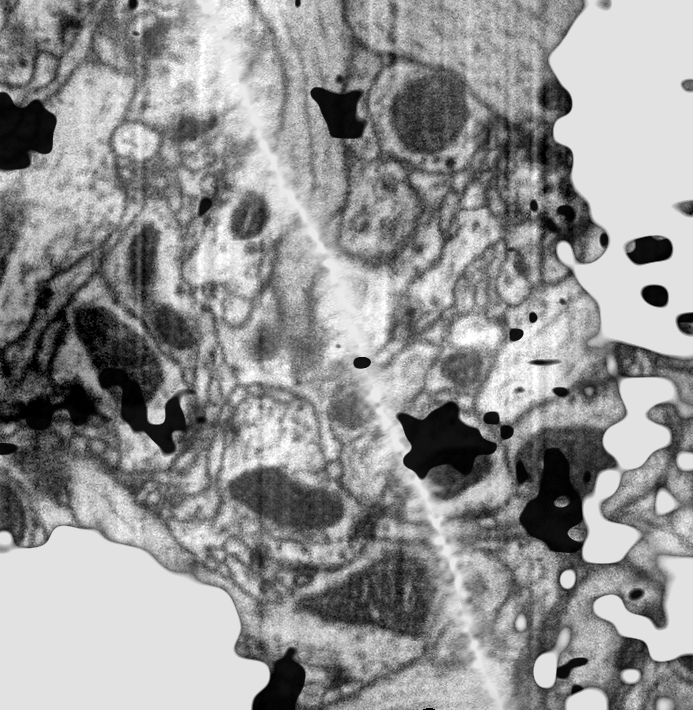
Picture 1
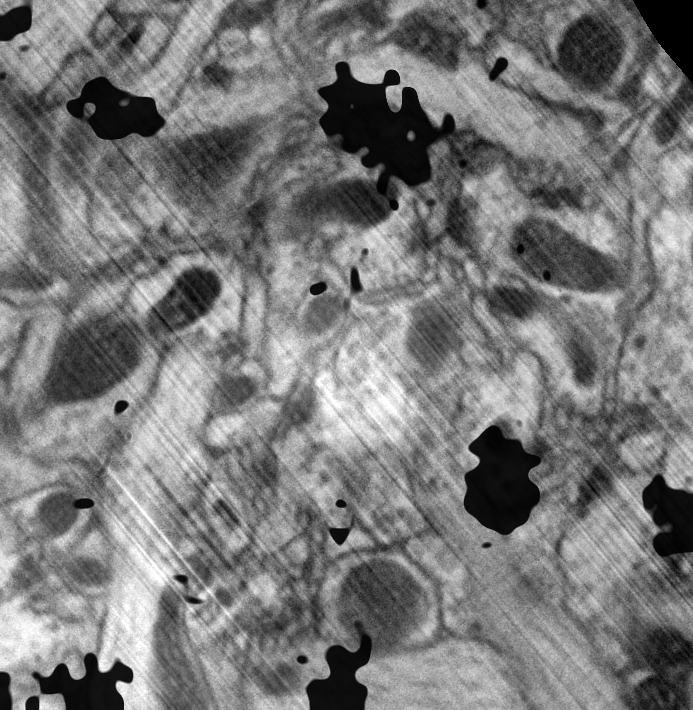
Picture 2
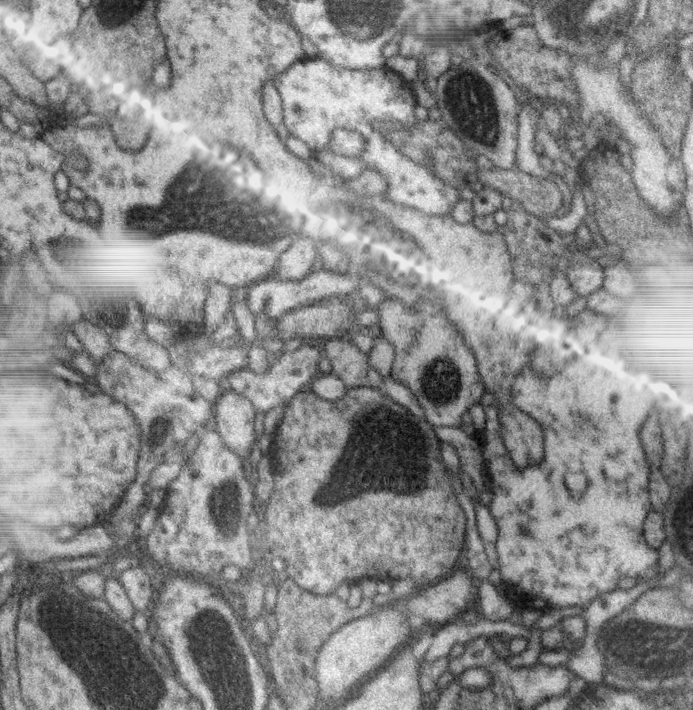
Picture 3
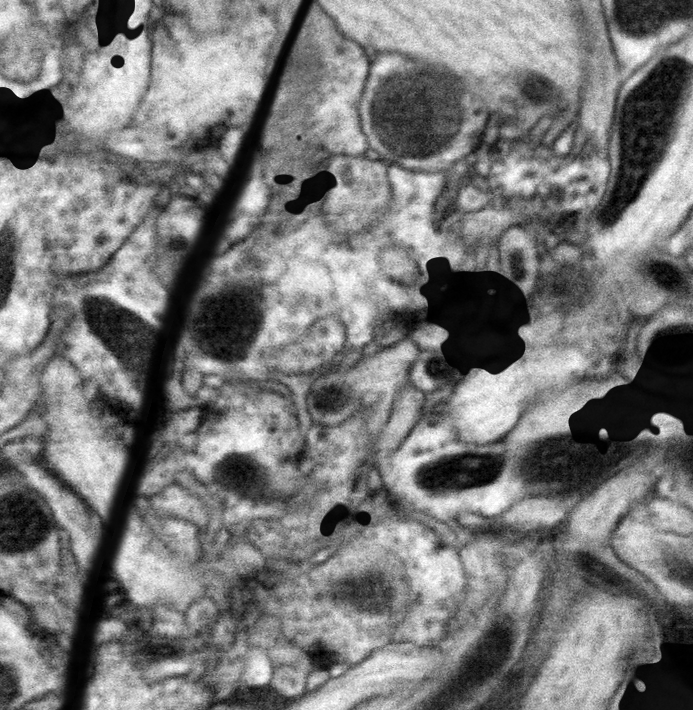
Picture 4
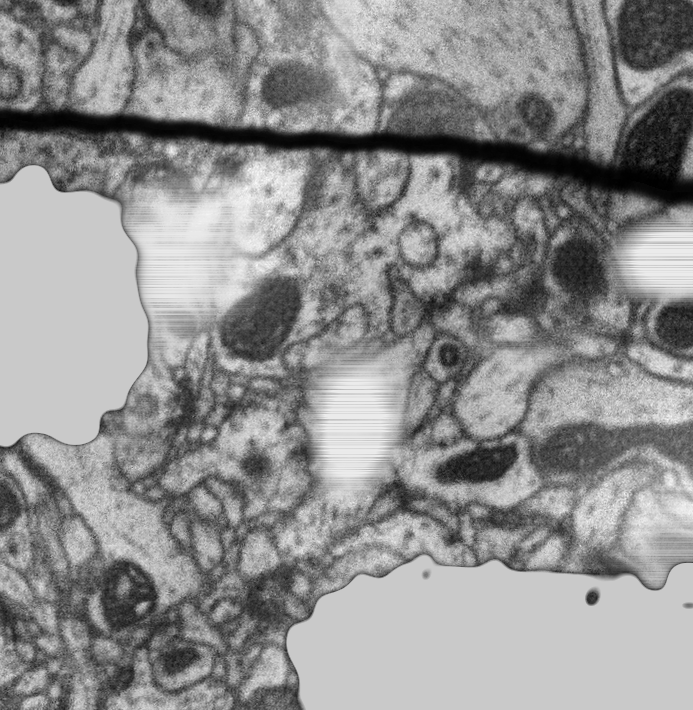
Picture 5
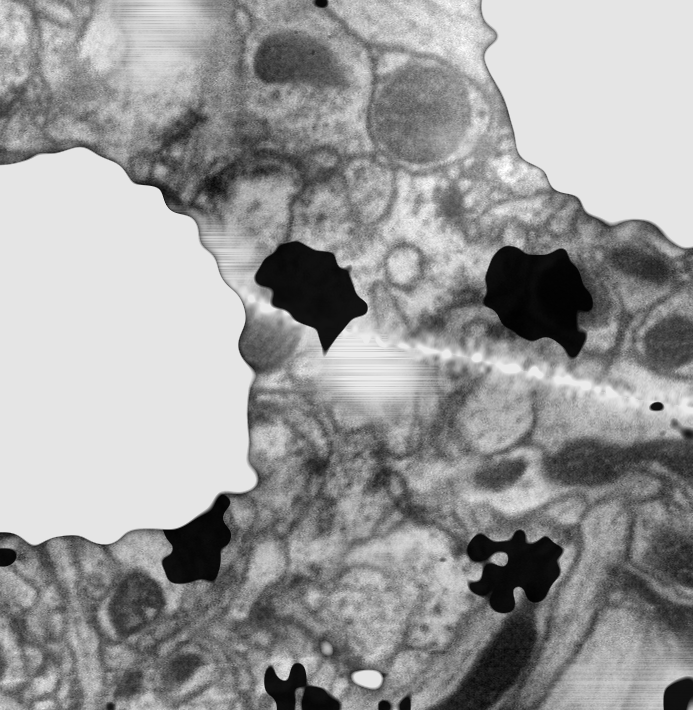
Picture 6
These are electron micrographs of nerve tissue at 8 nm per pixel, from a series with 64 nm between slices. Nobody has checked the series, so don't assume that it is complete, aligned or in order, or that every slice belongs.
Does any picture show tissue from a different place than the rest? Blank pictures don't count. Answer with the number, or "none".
3

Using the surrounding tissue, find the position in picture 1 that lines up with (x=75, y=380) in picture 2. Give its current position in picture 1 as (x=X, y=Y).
(x=596, y=450)

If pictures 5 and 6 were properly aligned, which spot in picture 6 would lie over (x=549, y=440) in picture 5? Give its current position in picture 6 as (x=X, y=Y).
(x=557, y=453)

